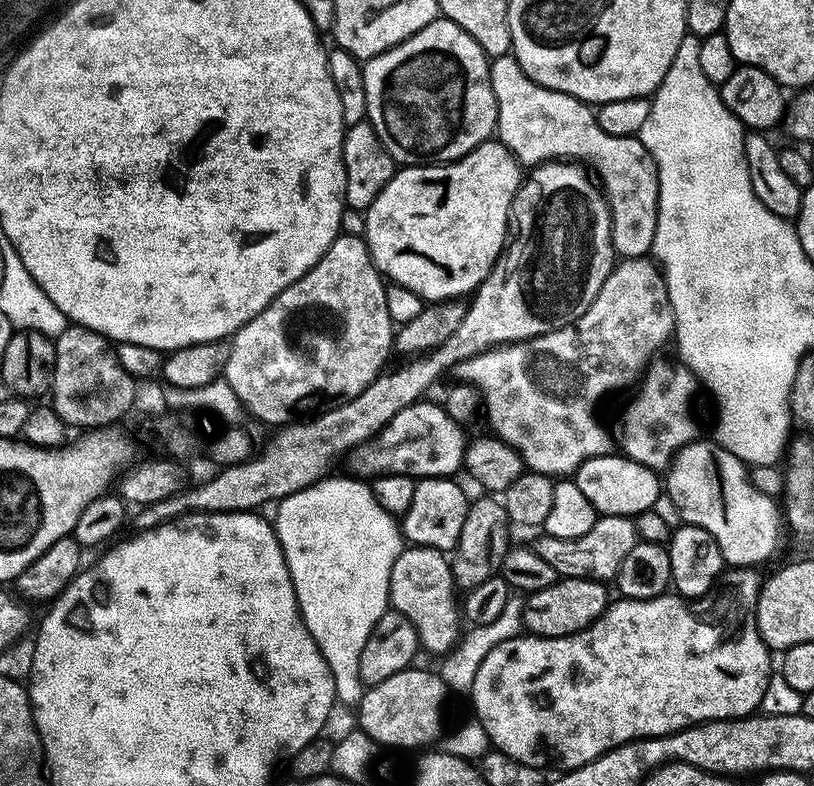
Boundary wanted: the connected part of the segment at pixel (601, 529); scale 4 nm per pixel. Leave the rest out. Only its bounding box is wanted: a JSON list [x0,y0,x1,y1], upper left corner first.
[534,516,638,582]

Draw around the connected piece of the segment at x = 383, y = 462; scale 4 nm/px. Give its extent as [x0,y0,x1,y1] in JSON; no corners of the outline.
[350,402,465,478]

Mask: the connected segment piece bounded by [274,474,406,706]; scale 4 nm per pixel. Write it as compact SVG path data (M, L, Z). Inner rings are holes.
M329 475L306 490L298 490L298 494L290 494L279 501L275 505L274 527L294 582L306 630L310 630L314 642L318 642L318 650L322 650L322 658L326 658L330 674L334 674L337 701L341 705L356 706L366 691L358 674L358 658L362 658L362 649L366 646L366 638L370 638L370 630L374 630L378 618L389 611L390 570L394 570L394 562L398 562L406 541L397 517L378 504L371 483L336 475Z

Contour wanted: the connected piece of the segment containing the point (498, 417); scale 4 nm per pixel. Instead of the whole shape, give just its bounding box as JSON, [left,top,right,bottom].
[458,258,676,478]

